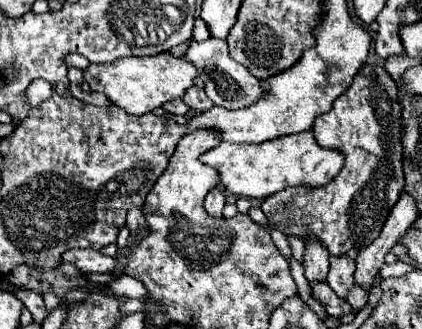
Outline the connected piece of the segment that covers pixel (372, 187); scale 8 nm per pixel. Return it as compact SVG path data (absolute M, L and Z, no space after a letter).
M363 66L355 76L355 82L349 86L345 94L341 94L333 108L321 114L313 124L313 136L319 146L335 148L345 156L345 166L341 172L327 184L317 188L296 186L277 192L261 204L267 222L271 228L283 232L285 236L297 236L301 240L317 238L331 256L343 256L357 248L367 248L381 232L383 222L387 220L391 208L399 200L405 176L401 168L403 146L401 146L401 106L397 98L397 84L381 66Z

